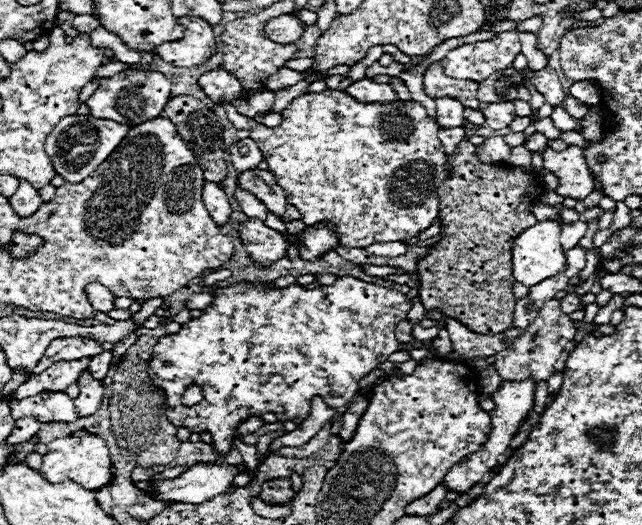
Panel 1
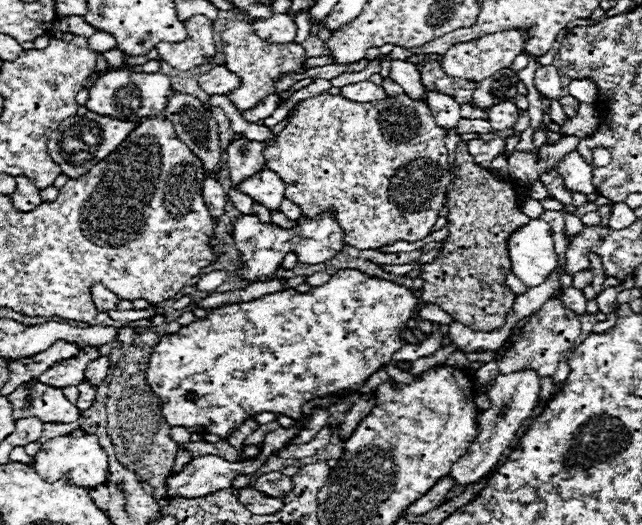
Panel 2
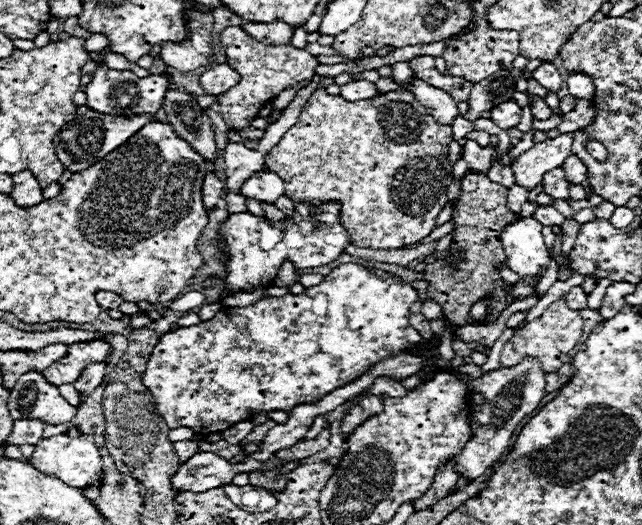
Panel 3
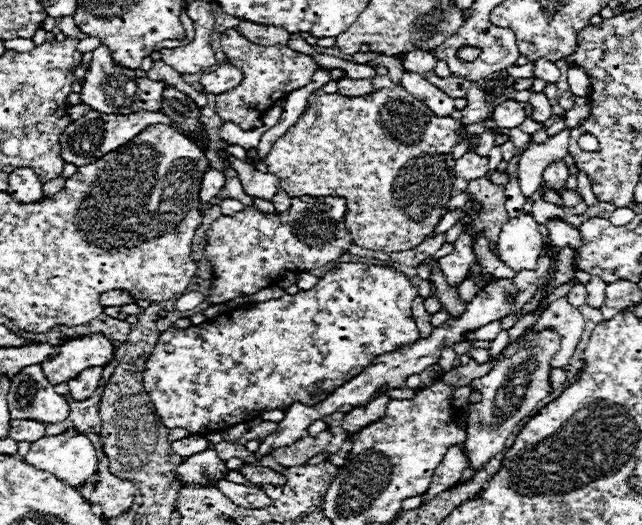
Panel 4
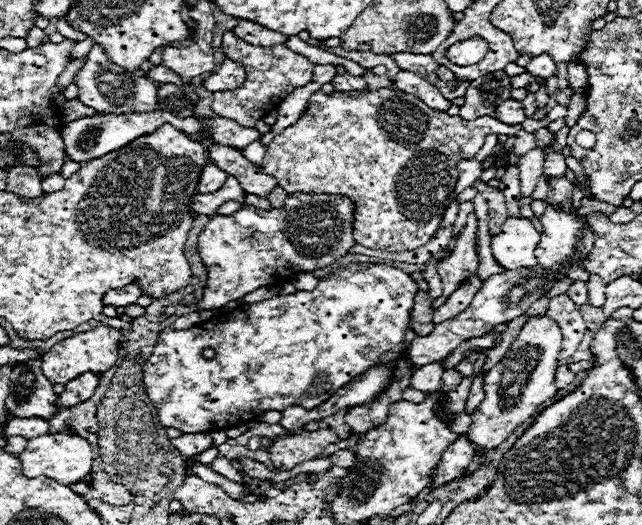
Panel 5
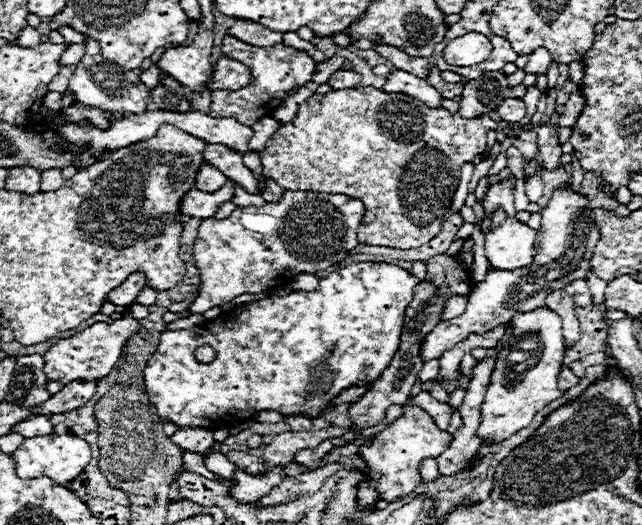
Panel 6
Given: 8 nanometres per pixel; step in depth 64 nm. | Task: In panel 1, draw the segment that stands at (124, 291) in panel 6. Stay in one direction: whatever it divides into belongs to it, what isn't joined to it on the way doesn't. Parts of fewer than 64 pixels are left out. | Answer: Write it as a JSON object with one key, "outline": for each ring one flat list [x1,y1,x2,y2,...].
{"outline":[[88,284,86,286,86,294,88,294,88,300,90,304,94,306,94,310,98,312,110,312,114,308,114,300,116,296,102,284]]}

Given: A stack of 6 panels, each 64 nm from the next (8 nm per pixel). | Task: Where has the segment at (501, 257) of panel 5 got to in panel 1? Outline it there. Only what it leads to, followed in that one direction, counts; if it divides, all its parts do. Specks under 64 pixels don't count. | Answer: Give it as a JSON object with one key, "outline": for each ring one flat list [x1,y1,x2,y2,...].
{"outline":[[544,220,536,222,528,230,520,232,512,244,512,266,514,266,514,280,524,284,524,286,536,286,546,278,556,276,560,270,566,268,566,256,560,246,560,230,562,224]]}

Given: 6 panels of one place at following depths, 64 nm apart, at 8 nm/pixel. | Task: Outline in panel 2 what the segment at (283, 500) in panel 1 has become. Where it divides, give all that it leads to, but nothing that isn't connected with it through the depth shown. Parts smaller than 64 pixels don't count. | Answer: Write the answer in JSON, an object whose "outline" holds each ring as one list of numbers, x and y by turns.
{"outline":[[271,472,258,476,254,480,254,488,267,496,283,498,292,490,292,480,279,472]]}

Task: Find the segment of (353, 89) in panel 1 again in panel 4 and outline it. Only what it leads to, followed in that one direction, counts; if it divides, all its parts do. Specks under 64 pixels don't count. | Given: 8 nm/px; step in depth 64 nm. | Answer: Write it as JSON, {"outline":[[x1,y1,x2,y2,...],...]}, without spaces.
{"outline":[[338,78,338,94,346,96,364,96,372,92,372,82,370,80,352,80,352,78]]}

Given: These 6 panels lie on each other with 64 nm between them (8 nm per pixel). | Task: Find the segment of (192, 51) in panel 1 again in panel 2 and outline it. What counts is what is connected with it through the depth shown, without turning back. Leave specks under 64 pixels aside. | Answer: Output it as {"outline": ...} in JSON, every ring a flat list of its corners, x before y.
{"outline":[[194,16,184,22,188,30,188,38,184,42,160,42,158,54,162,62,168,62,170,66,178,70,190,70,196,66,202,66,210,62,210,58,216,54,214,38,212,38,212,22,204,16]]}

